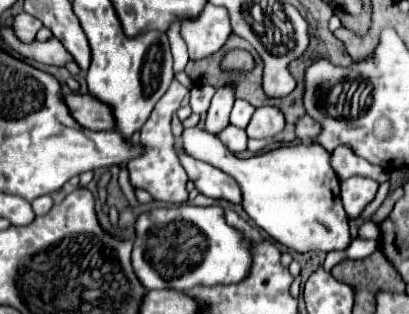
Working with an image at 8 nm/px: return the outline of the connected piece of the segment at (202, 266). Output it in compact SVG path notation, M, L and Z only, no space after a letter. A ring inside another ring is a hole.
M154 207L136 219L132 267L146 289L214 287L242 283L252 269L252 243L224 219L222 207Z

